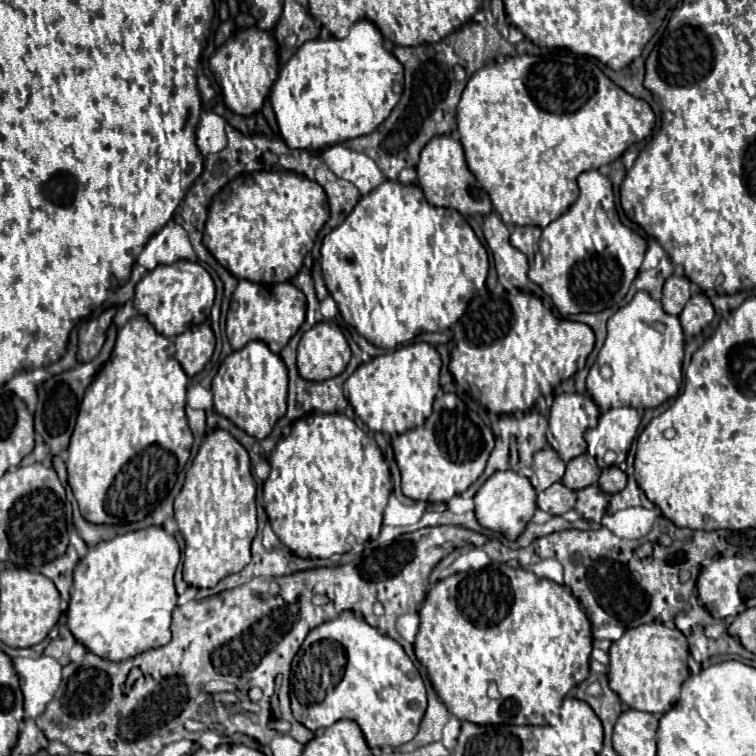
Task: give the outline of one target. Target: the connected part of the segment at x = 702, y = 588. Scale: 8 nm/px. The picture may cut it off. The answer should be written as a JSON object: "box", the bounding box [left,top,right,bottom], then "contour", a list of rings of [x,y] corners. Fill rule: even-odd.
{"box":[697,557,747,619],"contour":[[[719,557],[701,569],[697,579],[699,599],[715,619],[735,617],[747,609],[737,589],[741,577],[743,575],[737,569],[735,559]]]}

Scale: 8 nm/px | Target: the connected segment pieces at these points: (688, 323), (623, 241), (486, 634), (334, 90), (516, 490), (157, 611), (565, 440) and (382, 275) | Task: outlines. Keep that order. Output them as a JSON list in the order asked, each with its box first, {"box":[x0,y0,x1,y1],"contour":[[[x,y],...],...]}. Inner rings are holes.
[{"box":[679,295,715,337],"contour":[[[693,295],[687,305],[683,307],[683,311],[679,313],[679,321],[681,321],[681,327],[683,327],[683,333],[687,337],[693,337],[697,335],[703,327],[707,327],[713,319],[715,311],[713,311],[713,305],[711,301],[705,297],[705,295]]]},{"box":[528,171,647,317],"contour":[[[585,171],[579,175],[577,183],[581,189],[579,199],[559,219],[555,219],[543,229],[539,239],[539,250],[530,263],[528,271],[529,279],[551,297],[553,305],[563,317],[575,313],[587,313],[587,311],[597,313],[619,303],[627,295],[629,285],[643,263],[643,255],[647,247],[641,235],[637,235],[635,231],[631,231],[619,221],[619,215],[615,211],[613,187],[605,175],[601,175],[599,171]]]},{"box":[415,561,591,725],"contour":[[[493,561],[489,567],[481,571],[465,571],[449,575],[447,579],[441,579],[435,583],[435,587],[429,591],[427,599],[423,601],[423,607],[419,611],[421,625],[415,639],[415,655],[419,663],[427,669],[427,675],[439,695],[439,699],[445,703],[445,707],[459,719],[459,721],[471,721],[477,725],[557,725],[559,723],[559,707],[563,697],[575,687],[577,683],[585,681],[589,675],[589,655],[591,655],[591,623],[581,607],[581,603],[573,597],[571,591],[567,591],[563,585],[557,585],[549,579],[537,577],[531,569],[523,567],[509,567],[505,563]]]},{"box":[271,21,403,151],"contour":[[[359,21],[345,39],[315,39],[299,47],[299,51],[281,67],[271,89],[271,105],[283,141],[291,149],[319,151],[335,143],[343,143],[375,131],[397,105],[403,91],[403,65],[383,47],[383,35],[371,21]]]},{"box":[475,471,537,541],"contour":[[[495,471],[475,493],[475,517],[481,527],[491,529],[495,533],[503,533],[507,541],[515,541],[531,521],[537,501],[537,493],[531,485],[531,481],[515,471]]]},{"box":[67,527,181,661],"contour":[[[163,527],[131,531],[89,547],[87,555],[73,571],[73,589],[67,607],[67,627],[71,629],[73,637],[91,653],[109,661],[125,661],[143,651],[167,645],[171,641],[171,611],[177,605],[173,575],[179,565],[179,557],[181,551],[175,537],[169,535]]]},{"box":[546,393,599,463],"contour":[[[561,393],[556,395],[549,409],[546,438],[559,457],[569,463],[585,453],[587,443],[583,433],[595,427],[599,421],[599,409],[589,395]]]},{"box":[321,181,490,349],"contour":[[[383,181],[375,191],[371,191],[365,197],[361,197],[359,203],[353,207],[353,211],[347,215],[347,219],[323,239],[323,245],[321,245],[321,269],[323,269],[325,285],[327,285],[329,293],[331,293],[331,297],[335,299],[335,303],[339,305],[339,311],[341,311],[345,323],[353,325],[369,343],[373,343],[375,347],[383,347],[383,349],[395,349],[397,345],[411,341],[419,333],[445,331],[447,327],[451,327],[465,313],[465,309],[467,309],[467,305],[471,303],[473,297],[477,297],[477,295],[490,297],[486,287],[489,271],[487,251],[481,245],[481,241],[475,237],[475,233],[469,227],[469,223],[455,209],[441,209],[441,207],[429,205],[419,185],[401,185],[399,181]]]}]

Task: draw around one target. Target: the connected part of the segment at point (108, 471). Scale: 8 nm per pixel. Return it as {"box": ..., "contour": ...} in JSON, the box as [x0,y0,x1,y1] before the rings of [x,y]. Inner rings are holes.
{"box":[67,315,193,525],"contour":[[[143,315],[129,319],[117,333],[111,359],[85,391],[69,443],[67,483],[79,503],[83,519],[95,525],[141,521],[167,497],[179,471],[187,465],[193,445],[193,433],[185,417],[185,389],[187,375],[175,359],[171,339],[159,335]]]}

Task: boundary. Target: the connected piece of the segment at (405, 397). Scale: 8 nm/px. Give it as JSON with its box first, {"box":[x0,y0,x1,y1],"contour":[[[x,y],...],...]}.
{"box":[343,341,442,435],"contour":[[[417,341],[403,345],[393,353],[373,357],[365,365],[359,365],[357,371],[345,381],[343,391],[355,409],[355,415],[369,431],[399,435],[421,425],[431,415],[431,405],[439,391],[441,367],[442,361],[437,349],[429,343]]]}

